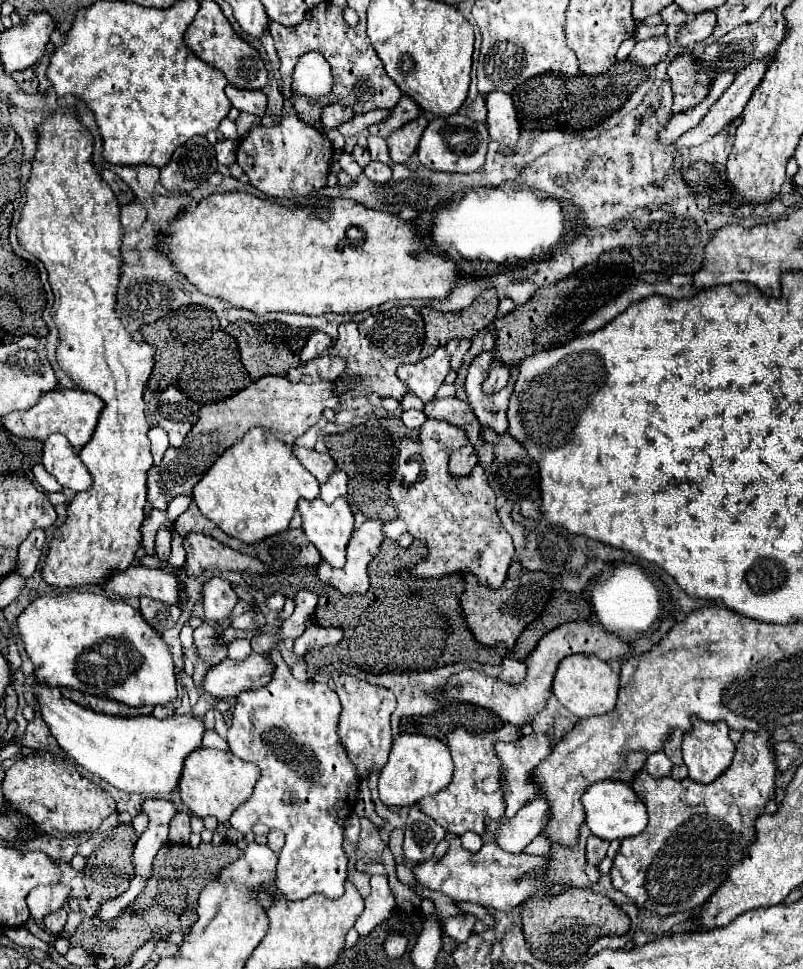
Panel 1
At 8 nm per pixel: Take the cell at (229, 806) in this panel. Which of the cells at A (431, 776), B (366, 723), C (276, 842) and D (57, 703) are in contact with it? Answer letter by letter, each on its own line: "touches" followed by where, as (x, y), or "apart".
A: apart
B: apart
C: apart
D: touches (183, 765)

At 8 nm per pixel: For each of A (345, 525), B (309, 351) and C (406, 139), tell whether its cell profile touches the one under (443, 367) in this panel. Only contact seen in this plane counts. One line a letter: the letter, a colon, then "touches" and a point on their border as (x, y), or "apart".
A: apart
B: apart
C: apart

